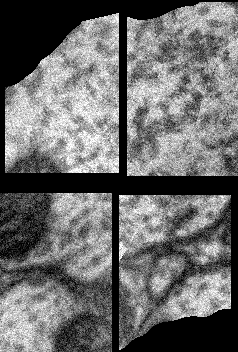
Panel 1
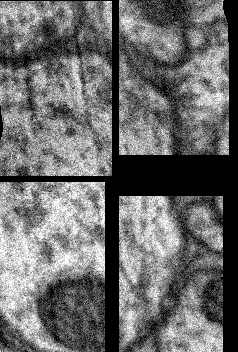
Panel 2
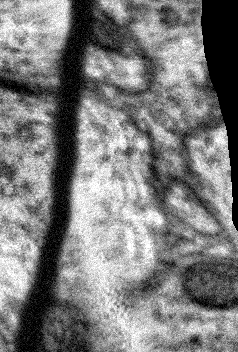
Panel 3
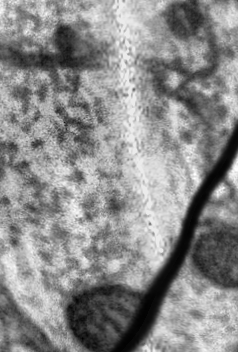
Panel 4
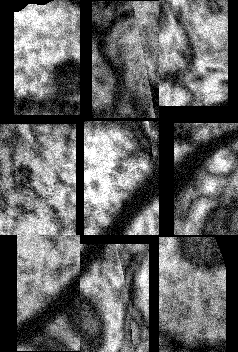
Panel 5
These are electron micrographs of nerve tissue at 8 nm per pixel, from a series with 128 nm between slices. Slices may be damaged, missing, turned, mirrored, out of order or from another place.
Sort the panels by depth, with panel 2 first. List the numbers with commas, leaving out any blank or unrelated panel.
2, 4, 3, 1, 5

